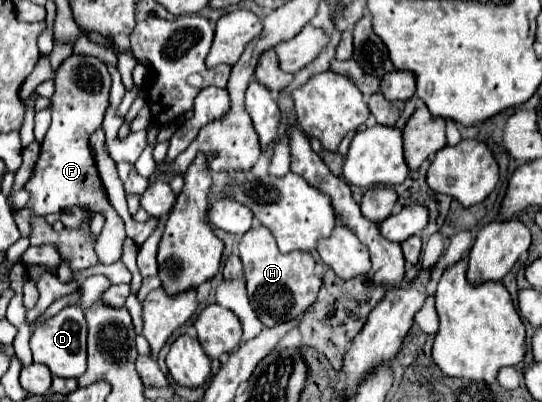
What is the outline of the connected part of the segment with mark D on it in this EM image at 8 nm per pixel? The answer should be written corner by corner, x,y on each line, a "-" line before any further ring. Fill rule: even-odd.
78,305
64,307
58,315
46,319
30,337
30,349
36,363
48,365
52,375
80,377
86,371
86,317

